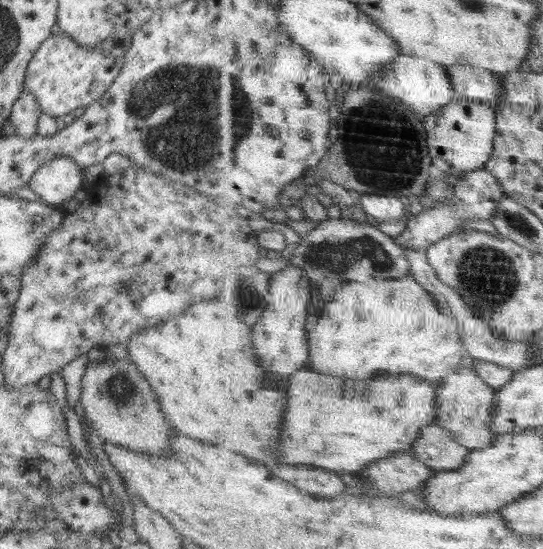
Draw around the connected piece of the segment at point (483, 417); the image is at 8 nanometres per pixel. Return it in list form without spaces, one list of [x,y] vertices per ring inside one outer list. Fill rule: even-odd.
[[[463,365],[462,370],[438,382],[438,424],[452,430],[460,443],[474,449],[493,446],[499,438],[494,431],[498,390],[491,387],[472,365]]]

